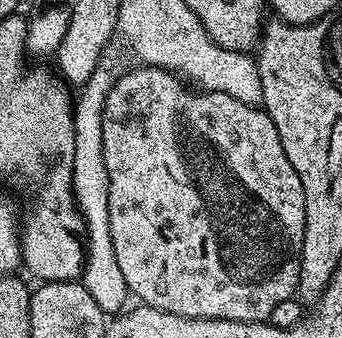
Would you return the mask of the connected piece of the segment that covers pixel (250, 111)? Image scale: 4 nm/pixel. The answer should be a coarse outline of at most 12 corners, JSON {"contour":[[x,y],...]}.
{"contour":[[134,66],[102,111],[108,230],[131,293],[269,321],[286,278],[232,284],[198,200],[304,186],[272,118]]}

